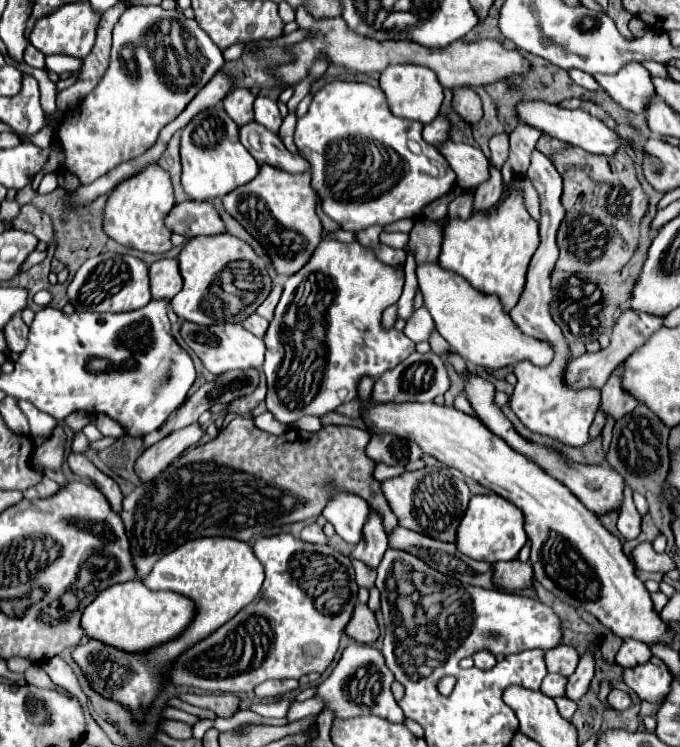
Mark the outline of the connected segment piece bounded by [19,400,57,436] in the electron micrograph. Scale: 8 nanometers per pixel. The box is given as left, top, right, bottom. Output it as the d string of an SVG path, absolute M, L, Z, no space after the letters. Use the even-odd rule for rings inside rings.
M19 400L19 408L23 410L23 414L29 420L29 432L31 432L31 436L49 436L55 430L57 422L51 416L45 416L45 412L33 408L33 404Z

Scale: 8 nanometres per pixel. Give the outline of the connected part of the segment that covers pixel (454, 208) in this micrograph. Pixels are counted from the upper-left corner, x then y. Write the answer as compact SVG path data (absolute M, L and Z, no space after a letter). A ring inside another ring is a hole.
M463 190L463 192L449 204L449 212L447 212L447 216L465 220L465 218L471 216L471 212L473 212L473 196L471 196L469 192Z

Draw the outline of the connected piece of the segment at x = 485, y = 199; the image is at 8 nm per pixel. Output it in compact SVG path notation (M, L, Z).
M491 166L491 178L489 184L481 184L475 190L475 210L485 212L491 206L495 206L501 198L501 172Z

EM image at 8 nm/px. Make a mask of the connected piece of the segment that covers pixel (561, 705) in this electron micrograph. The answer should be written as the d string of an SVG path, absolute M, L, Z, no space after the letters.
M557 696L557 698L555 698L555 704L557 704L557 708L559 708L559 714L561 714L563 718L567 718L567 720L571 720L573 712L577 710L577 704L575 704L573 700L569 700L567 696Z

